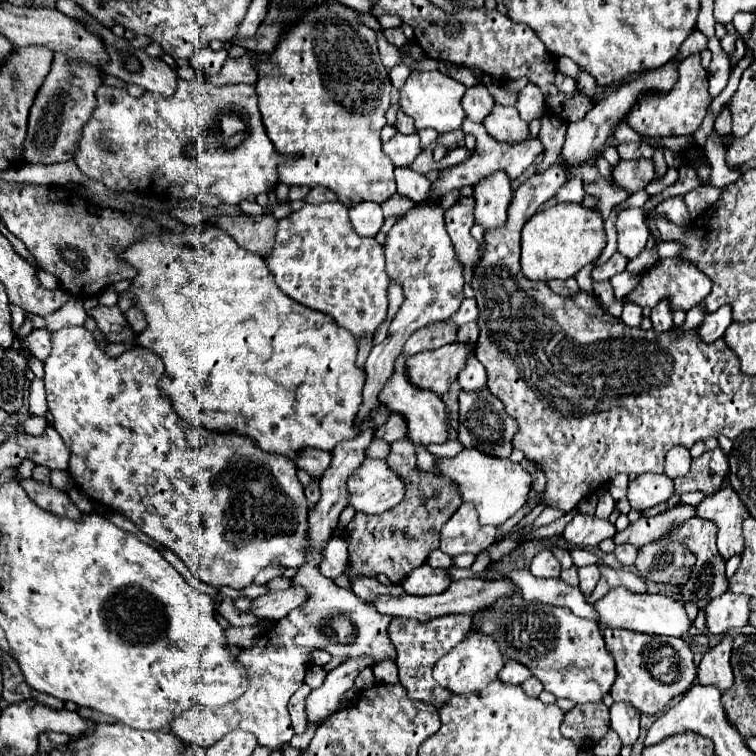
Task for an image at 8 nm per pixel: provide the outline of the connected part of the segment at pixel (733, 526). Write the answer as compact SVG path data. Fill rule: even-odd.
M731 487L719 489L713 497L705 497L697 507L695 515L701 519L715 521L719 527L719 553L727 561L733 555L743 553L743 533L741 525L747 517L747 509L743 509L743 503L739 497L735 497L735 491Z

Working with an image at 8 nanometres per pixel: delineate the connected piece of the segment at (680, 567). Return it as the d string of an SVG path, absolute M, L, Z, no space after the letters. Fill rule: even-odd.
M661 539L639 549L635 569L641 577L651 579L655 583L681 587L687 583L693 565L695 557L685 545L675 543L671 539Z

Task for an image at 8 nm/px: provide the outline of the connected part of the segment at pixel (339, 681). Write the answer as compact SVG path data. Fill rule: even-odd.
M347 659L327 673L323 687L311 691L307 697L307 719L309 723L323 721L327 715L339 709L339 699L345 691L355 685L355 677L369 665L367 659Z

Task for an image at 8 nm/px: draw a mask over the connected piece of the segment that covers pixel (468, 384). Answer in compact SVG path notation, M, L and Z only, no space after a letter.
M475 355L467 357L465 361L465 367L461 369L459 373L459 385L467 391L479 391L487 385L487 375L485 375L485 369L483 365L475 359Z

